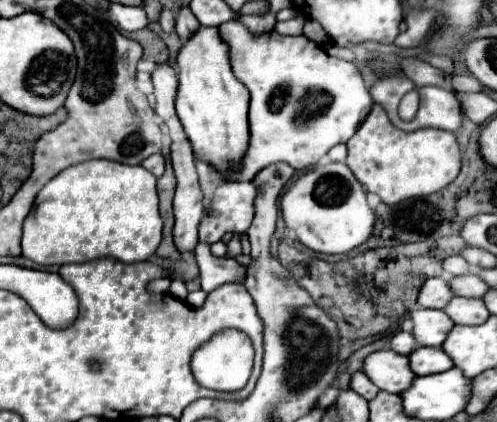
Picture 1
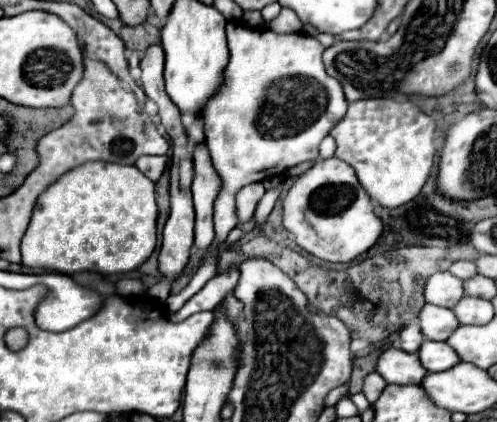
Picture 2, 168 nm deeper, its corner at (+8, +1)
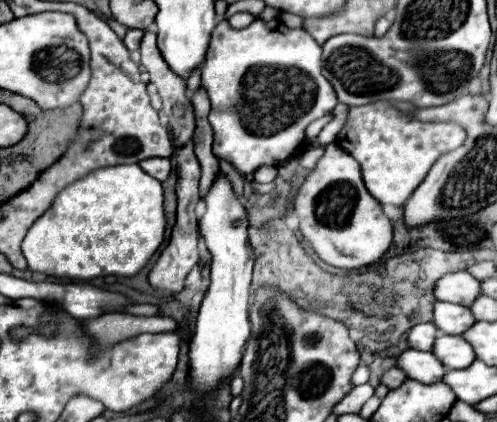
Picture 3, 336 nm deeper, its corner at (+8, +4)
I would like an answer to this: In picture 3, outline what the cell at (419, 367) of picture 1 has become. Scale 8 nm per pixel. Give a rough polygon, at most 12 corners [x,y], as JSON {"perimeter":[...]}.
{"perimeter":[[438,336],[432,354],[446,366],[466,368],[474,350],[462,336]]}

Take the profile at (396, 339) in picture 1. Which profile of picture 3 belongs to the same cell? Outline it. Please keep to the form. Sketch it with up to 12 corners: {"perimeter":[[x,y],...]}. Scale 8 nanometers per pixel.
{"perimeter":[[416,324],[408,332],[408,346],[432,350],[436,326]]}

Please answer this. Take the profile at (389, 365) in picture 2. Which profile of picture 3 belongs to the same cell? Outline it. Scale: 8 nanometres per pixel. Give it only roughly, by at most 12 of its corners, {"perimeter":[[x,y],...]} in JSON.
{"perimeter":[[404,350],[396,364],[422,384],[440,382],[446,368],[432,352]]}

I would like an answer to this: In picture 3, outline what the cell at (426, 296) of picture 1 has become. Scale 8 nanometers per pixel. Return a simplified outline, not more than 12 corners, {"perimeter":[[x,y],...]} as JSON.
{"perimeter":[[468,272],[444,274],[436,300],[468,306],[480,282]]}

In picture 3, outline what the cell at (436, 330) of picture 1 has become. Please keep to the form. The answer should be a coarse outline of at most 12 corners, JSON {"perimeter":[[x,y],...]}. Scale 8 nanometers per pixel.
{"perimeter":[[452,302],[434,304],[436,328],[462,334],[476,320],[470,308]]}

